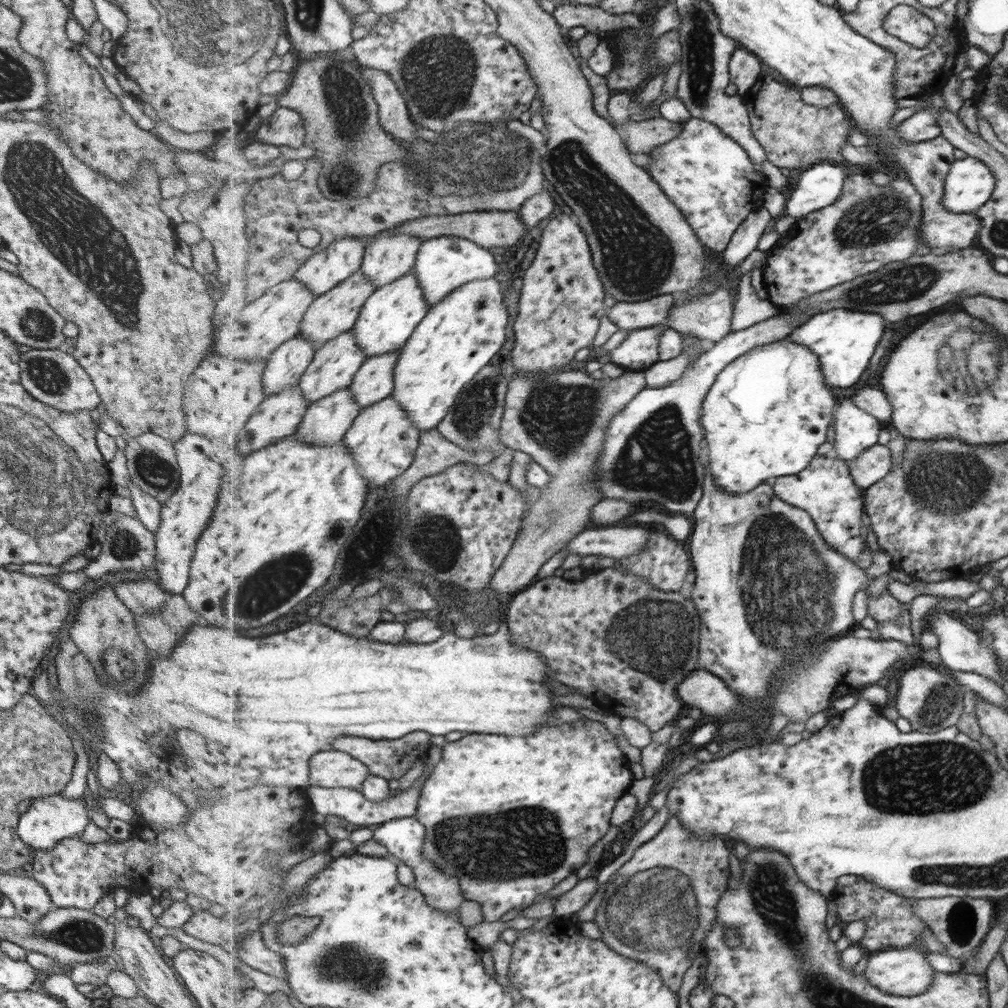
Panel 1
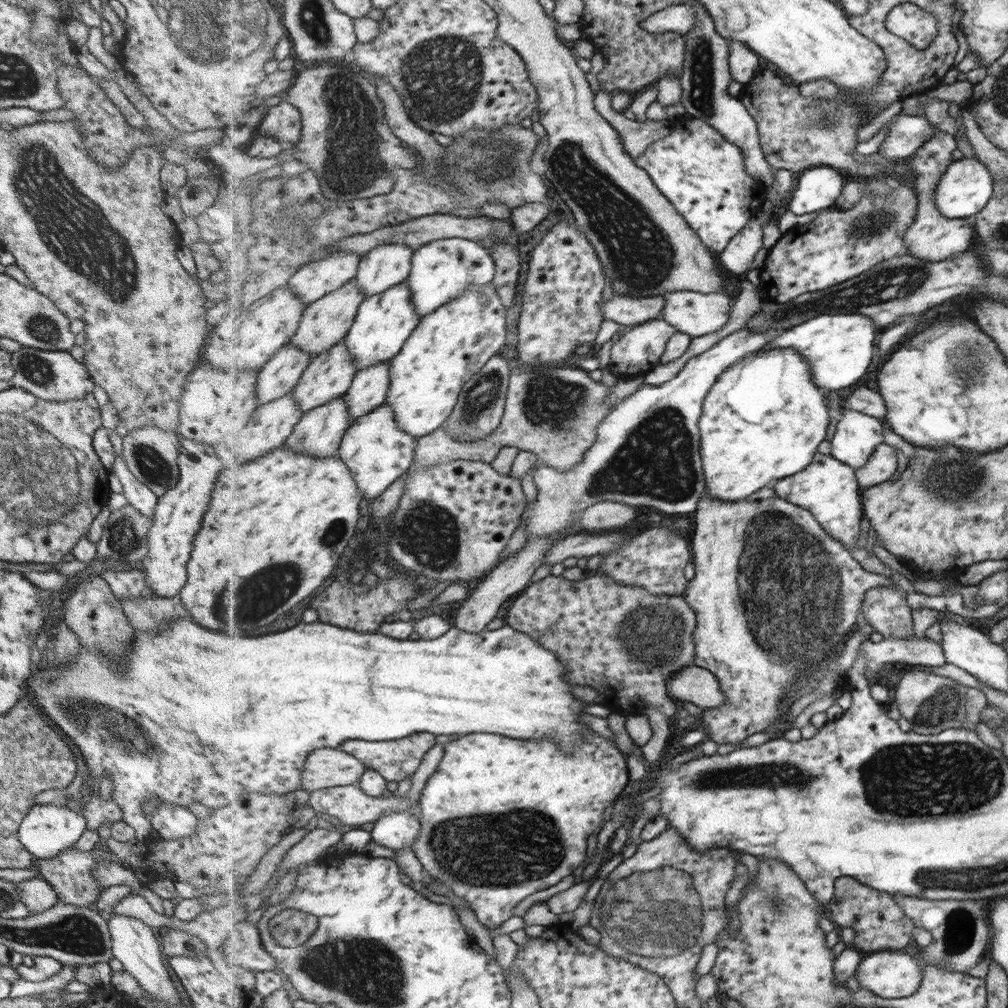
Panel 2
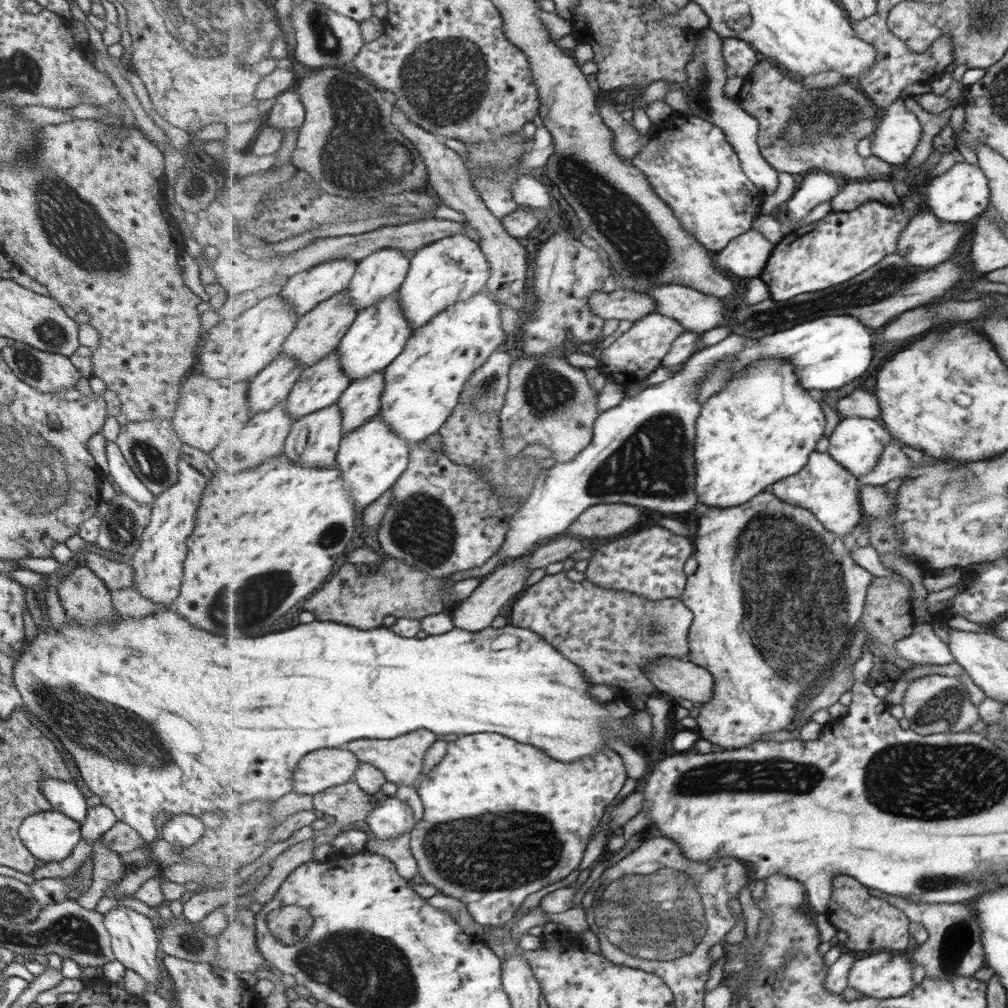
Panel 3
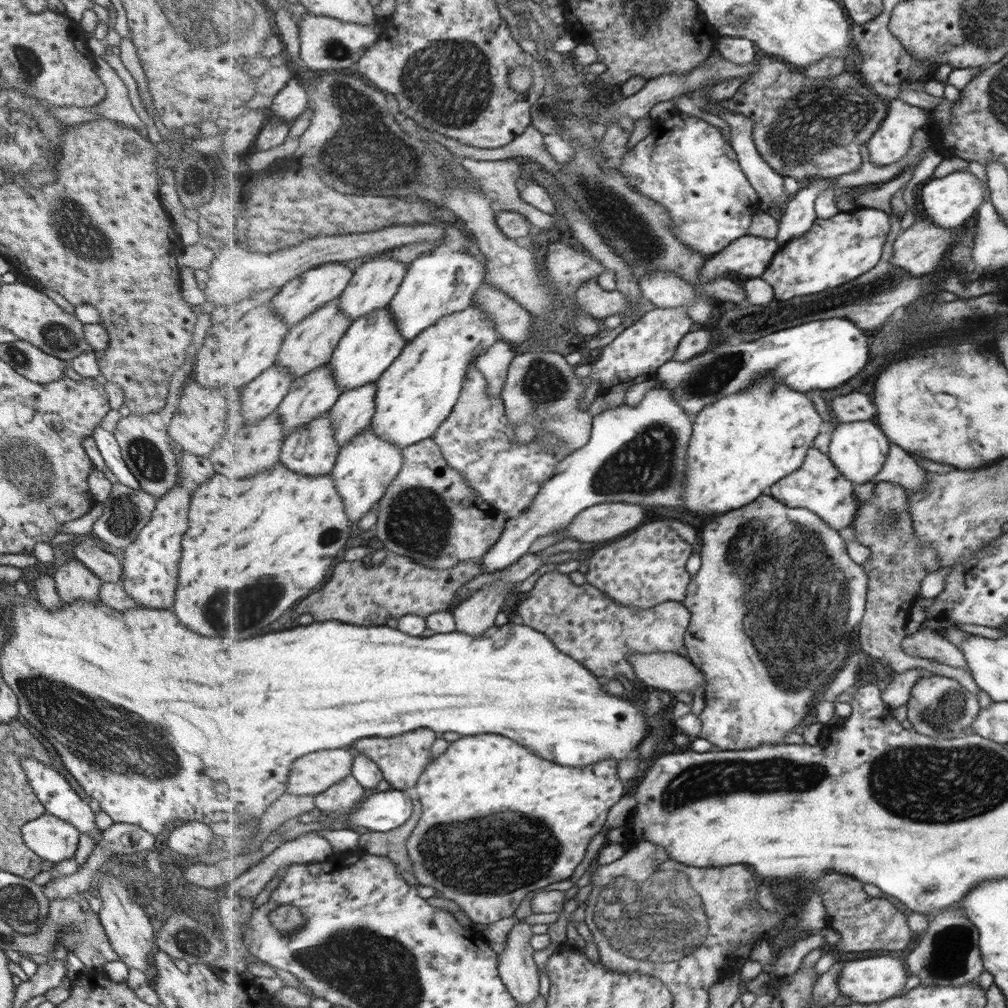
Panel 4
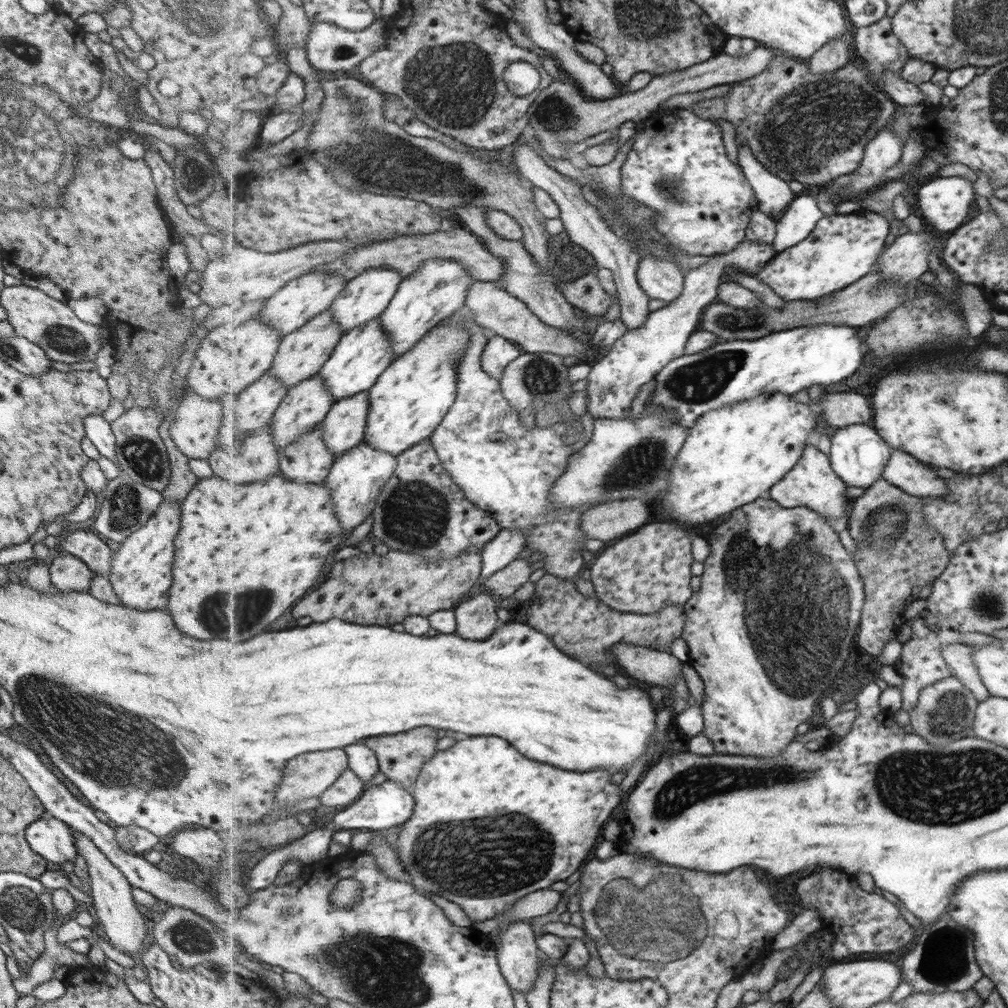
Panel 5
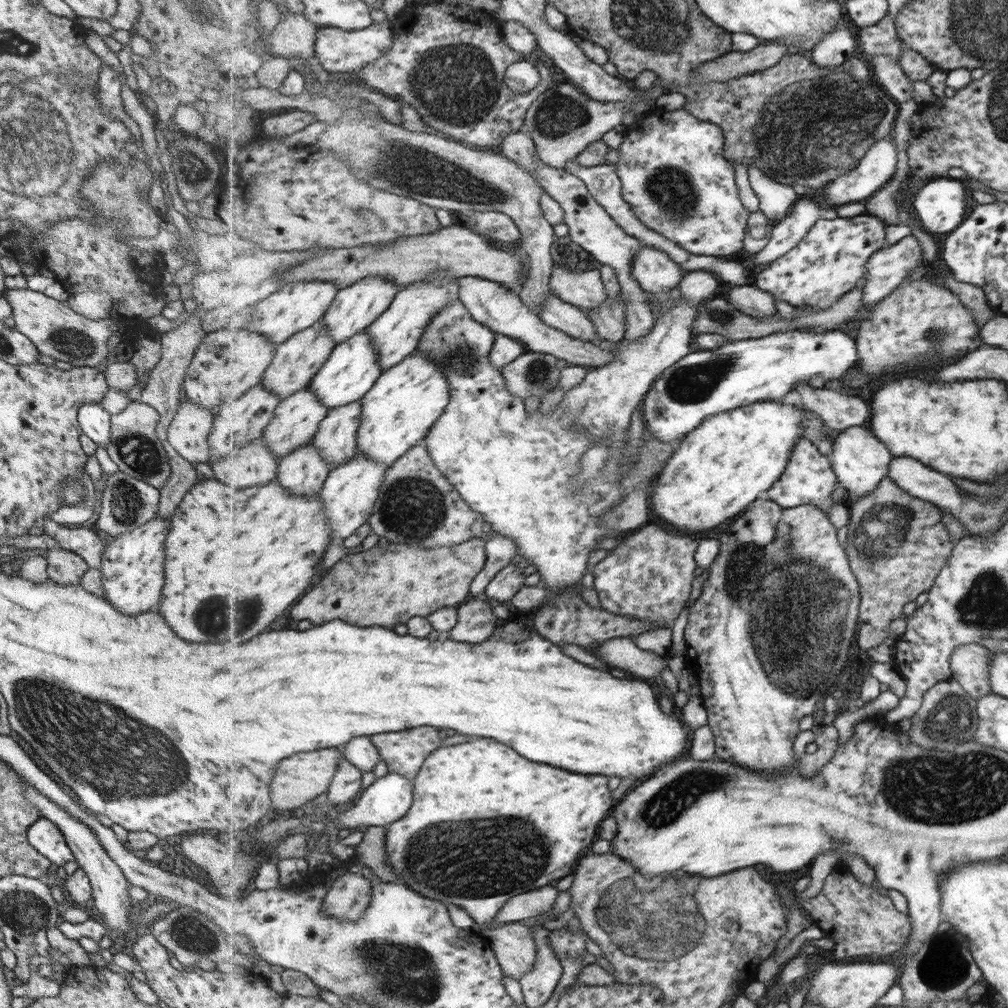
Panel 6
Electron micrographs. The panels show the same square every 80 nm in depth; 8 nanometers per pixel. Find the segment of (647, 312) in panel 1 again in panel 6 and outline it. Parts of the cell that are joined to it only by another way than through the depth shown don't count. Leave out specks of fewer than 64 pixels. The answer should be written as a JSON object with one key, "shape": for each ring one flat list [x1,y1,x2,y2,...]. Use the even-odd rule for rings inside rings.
{"shape":[[557,265,550,286,559,299,583,310,599,309,607,301,599,269,575,272]]}

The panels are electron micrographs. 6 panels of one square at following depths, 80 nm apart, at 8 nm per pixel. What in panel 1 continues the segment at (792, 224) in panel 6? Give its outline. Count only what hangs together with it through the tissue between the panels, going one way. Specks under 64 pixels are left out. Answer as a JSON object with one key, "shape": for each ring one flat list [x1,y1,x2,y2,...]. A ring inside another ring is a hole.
{"shape":[[819,163,803,170,800,178,797,180,796,189,787,201,787,215,797,221,807,217,811,212,819,211,830,206,830,204,833,204,843,194,846,179,845,168,837,163]]}

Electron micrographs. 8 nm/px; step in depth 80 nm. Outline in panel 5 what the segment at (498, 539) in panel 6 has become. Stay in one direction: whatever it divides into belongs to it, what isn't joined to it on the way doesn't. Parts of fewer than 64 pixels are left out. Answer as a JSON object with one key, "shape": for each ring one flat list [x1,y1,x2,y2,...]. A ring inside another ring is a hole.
{"shape":[[502,529,502,531,487,543,482,549,483,568,478,585,493,576,495,572,509,567,514,560,521,556,521,552,528,547,528,536,523,531]]}

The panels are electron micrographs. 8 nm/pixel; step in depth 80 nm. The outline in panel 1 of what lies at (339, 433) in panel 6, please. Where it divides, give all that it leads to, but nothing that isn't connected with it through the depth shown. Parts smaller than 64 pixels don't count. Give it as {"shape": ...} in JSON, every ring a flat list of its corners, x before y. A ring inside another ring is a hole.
{"shape":[[397,350,386,355,369,357,358,370,351,388,362,410,393,394,394,370,401,353,402,350]]}

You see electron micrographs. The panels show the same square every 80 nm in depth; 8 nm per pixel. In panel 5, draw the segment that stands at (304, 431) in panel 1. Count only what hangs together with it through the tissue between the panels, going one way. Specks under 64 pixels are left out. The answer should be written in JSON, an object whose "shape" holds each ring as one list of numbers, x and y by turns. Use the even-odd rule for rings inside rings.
{"shape":[[317,428,280,451,280,470,298,483,323,483,336,461,325,446,324,430]]}

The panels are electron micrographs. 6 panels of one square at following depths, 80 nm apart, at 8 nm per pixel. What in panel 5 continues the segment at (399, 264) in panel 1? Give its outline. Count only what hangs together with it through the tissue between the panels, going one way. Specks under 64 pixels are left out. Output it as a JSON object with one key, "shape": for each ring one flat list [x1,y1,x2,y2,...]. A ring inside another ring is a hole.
{"shape":[[391,267,368,268,361,275,350,280,342,295,334,301,334,305,330,308,335,322,342,326,343,335,362,324,379,318,393,301,403,280,403,275]]}

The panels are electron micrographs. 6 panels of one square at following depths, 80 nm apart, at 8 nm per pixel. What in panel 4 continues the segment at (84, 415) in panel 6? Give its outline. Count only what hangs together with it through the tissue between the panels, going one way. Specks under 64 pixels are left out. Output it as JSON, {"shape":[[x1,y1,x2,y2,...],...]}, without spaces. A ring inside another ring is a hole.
{"shape":[[101,426,95,427,93,433,90,434,97,445,98,451,104,460,105,466,115,475,117,482,123,483,123,486,127,488,140,488,140,485,135,477,129,472,126,467,118,444,116,443,115,437,101,429]]}

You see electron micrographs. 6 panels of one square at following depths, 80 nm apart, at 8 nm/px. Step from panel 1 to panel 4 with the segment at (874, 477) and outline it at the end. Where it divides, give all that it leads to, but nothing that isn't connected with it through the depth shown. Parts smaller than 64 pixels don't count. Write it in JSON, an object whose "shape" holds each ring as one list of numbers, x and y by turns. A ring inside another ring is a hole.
{"shape":[[891,443,886,463,873,482,894,482,910,492,924,489,929,482,929,473,917,465,910,453]]}

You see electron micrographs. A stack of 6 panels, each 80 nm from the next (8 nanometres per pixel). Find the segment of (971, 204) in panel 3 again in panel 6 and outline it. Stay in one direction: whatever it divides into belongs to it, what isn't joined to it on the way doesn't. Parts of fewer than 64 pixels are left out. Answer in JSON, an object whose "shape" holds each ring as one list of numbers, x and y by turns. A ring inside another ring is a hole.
{"shape":[[947,176,933,178,917,190,911,204,924,232,951,233,959,228,965,216,965,188]]}

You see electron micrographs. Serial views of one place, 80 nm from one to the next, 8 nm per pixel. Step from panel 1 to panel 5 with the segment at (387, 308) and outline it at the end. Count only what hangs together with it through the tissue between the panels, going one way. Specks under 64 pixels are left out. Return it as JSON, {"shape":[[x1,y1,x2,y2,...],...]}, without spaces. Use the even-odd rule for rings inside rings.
{"shape":[[377,318,342,335,338,346,335,347,334,354,323,365,319,375,325,379,328,389,333,393,334,400,337,402,369,391,391,366,394,359,395,351,392,338]]}

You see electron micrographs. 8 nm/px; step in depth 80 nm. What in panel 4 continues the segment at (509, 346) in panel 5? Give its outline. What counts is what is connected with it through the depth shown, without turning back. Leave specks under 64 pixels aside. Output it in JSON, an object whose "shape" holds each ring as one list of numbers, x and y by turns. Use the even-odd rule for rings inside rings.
{"shape":[[498,340,476,358,476,367,483,373,488,384,486,392,493,398,502,396,508,372,515,357,509,342]]}

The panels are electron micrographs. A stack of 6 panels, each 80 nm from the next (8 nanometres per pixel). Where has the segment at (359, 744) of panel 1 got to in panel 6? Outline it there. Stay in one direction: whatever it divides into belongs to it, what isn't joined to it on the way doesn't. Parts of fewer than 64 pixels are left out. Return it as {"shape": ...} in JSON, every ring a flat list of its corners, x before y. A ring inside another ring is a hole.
{"shape":[[417,727,370,737,388,771,411,780,419,774,427,758,444,744,444,735,439,728]]}

